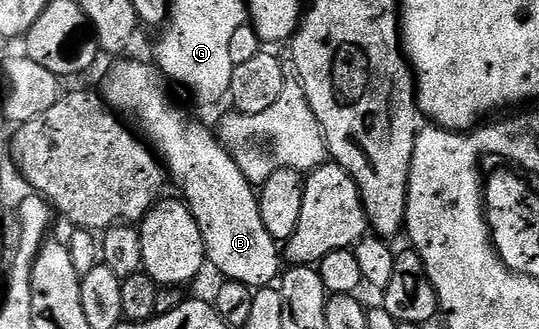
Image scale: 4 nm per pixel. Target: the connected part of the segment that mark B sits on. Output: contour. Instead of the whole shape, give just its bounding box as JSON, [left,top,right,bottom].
[98,58,282,290]

